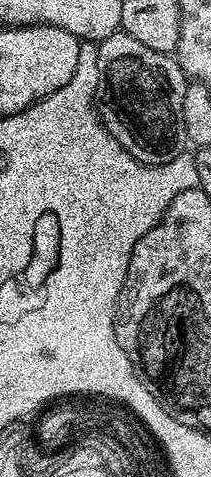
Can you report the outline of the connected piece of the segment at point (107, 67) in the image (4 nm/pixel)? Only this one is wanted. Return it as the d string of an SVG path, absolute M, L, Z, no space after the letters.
M122 31L98 42L99 120L121 147L142 165L164 165L184 152L183 104L189 81L174 56L149 51Z

